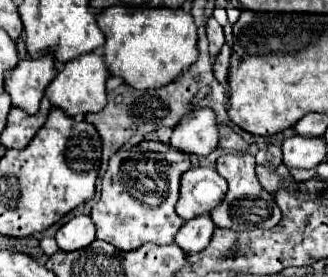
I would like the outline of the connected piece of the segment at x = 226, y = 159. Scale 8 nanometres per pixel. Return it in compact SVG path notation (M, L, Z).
M223 154L217 160L217 172L229 182L229 190L223 198L223 202L217 206L215 212L211 212L211 218L215 226L227 228L233 232L245 232L245 230L257 230L257 228L273 228L281 220L281 210L261 186L255 176L255 158L251 154Z

